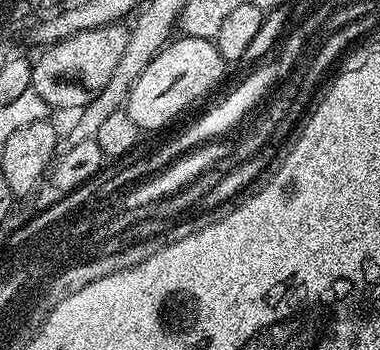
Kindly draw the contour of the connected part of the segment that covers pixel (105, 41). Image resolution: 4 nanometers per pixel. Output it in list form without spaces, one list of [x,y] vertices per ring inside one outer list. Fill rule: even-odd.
[[[125,24],[100,26],[44,47],[40,51],[42,54],[32,59],[31,89],[34,95],[54,111],[80,112],[99,96],[111,80],[111,74],[118,67],[119,60],[126,51],[129,31],[130,27]]]

